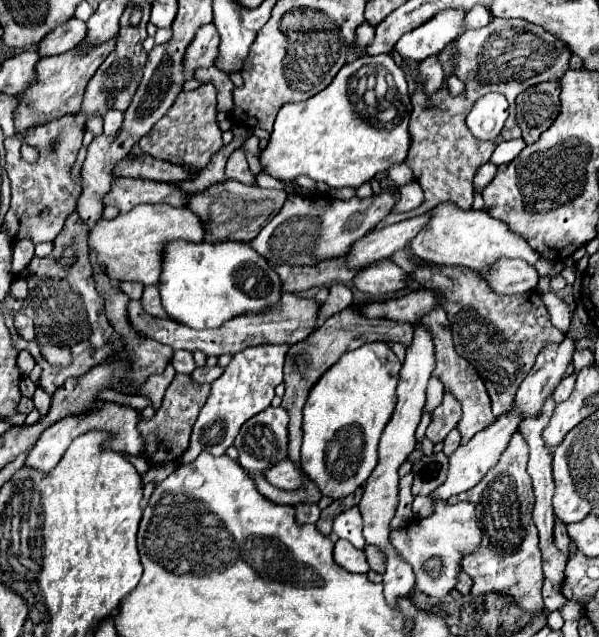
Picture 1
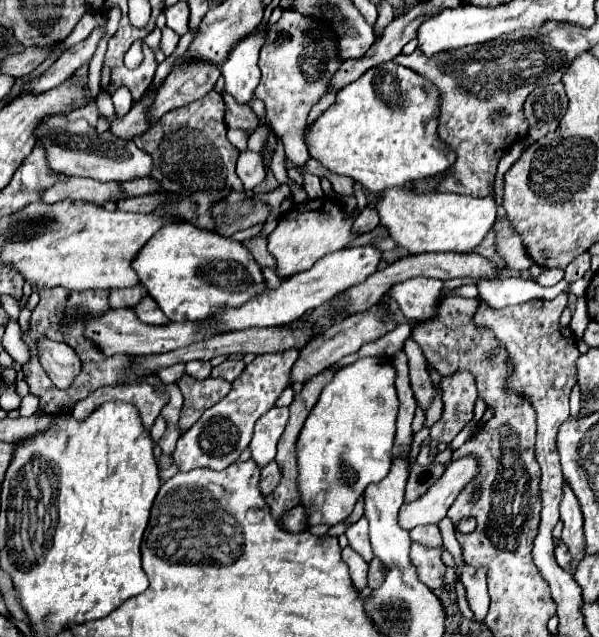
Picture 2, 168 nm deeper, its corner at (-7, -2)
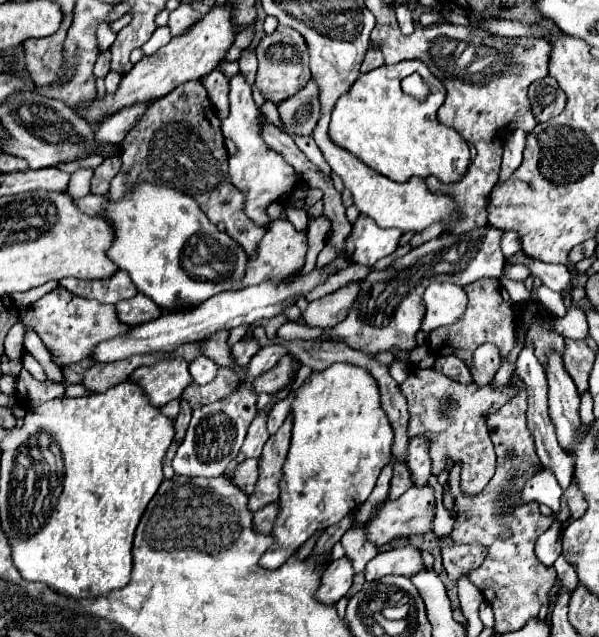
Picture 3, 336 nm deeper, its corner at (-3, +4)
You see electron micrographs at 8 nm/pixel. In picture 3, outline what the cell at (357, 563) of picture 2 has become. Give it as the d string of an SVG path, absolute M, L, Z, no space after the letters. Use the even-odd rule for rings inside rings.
M346 557L332 559L330 565L326 567L326 571L322 573L320 587L314 595L316 601L324 603L324 605L336 605L350 589L352 577L354 577L354 569Z

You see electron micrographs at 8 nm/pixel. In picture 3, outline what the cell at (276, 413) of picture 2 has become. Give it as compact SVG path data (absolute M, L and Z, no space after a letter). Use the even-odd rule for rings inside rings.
M290 395L288 399L280 401L278 405L274 405L274 409L270 411L270 415L268 415L268 433L270 433L270 435L274 435L274 433L280 429L280 425L284 423L284 419L288 417L288 413L290 413L290 403L292 403L292 395Z

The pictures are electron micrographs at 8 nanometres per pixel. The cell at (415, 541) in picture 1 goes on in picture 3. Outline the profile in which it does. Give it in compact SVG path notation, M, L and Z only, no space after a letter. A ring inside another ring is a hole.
M412 545L406 547L398 547L386 553L378 553L364 571L366 581L376 581L380 577L386 575L404 575L404 577L412 577L414 573L418 573L424 567L422 559L420 559L420 551Z

